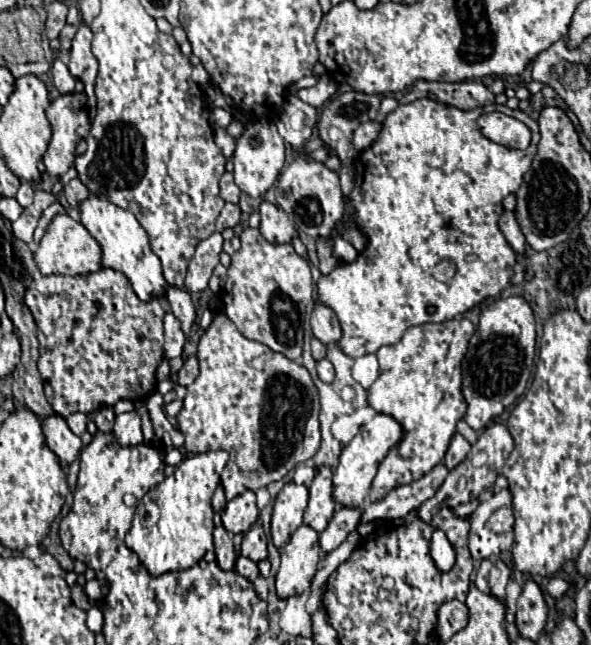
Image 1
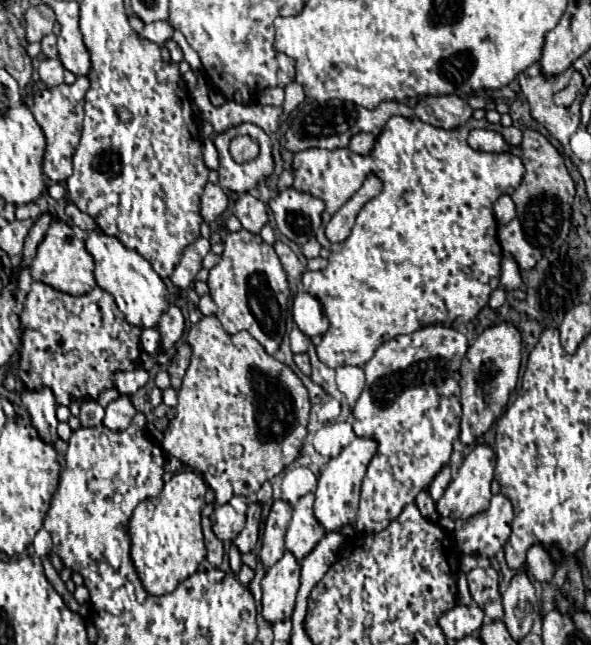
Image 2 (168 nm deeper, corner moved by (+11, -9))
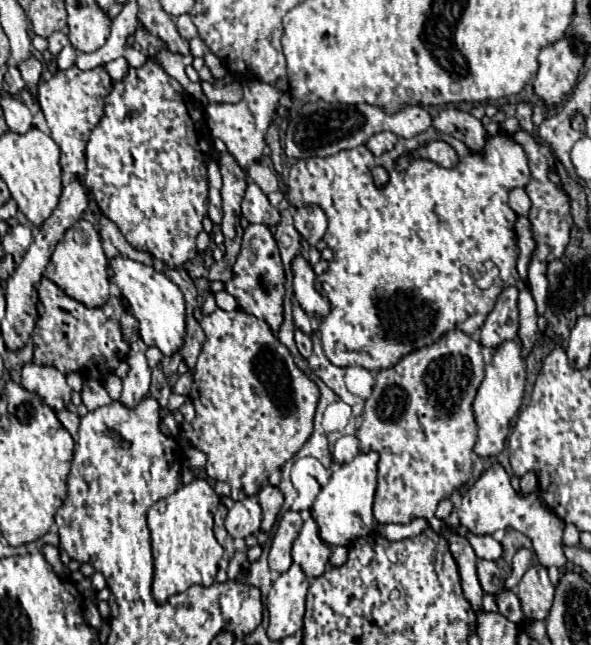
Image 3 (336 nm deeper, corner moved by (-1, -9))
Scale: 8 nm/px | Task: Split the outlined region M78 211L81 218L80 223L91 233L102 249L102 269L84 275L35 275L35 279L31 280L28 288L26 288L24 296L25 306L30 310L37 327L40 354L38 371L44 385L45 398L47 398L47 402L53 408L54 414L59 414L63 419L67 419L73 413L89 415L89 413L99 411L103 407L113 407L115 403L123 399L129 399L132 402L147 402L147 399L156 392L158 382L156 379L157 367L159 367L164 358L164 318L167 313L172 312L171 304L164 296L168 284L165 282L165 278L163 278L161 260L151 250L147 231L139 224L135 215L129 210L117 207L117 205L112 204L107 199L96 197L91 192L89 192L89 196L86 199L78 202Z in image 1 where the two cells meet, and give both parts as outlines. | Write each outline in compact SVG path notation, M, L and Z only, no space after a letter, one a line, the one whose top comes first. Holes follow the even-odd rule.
M91 192L86 199L78 202L78 211L80 223L91 233L102 249L102 268L124 273L141 301L150 301L152 297L166 294L168 284L163 278L161 260L151 250L147 231L143 229L131 211L119 208L111 201L96 197Z
M102 268L84 275L35 275L35 279L31 280L28 288L26 288L24 302L28 310L30 310L37 327L40 354L38 371L44 385L45 398L53 408L54 414L59 414L63 419L67 419L73 413L89 415L89 413L99 411L103 407L113 407L115 403L123 399L129 399L132 402L147 402L147 399L156 392L158 382L156 379L157 367L164 358L164 318L167 313L172 312L171 304L165 296L156 296L152 297L150 301L141 301L133 291L131 282L127 280L124 273L114 271L114 269Z

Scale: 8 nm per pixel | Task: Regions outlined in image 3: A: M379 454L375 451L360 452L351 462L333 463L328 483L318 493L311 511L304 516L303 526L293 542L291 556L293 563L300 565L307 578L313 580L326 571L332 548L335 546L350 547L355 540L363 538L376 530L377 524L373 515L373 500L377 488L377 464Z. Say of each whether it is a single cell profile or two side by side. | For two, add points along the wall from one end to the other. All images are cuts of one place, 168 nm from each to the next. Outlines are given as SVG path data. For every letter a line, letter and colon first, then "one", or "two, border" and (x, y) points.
A: two, border (308, 513), (313, 517), (319, 535), (332, 547)

